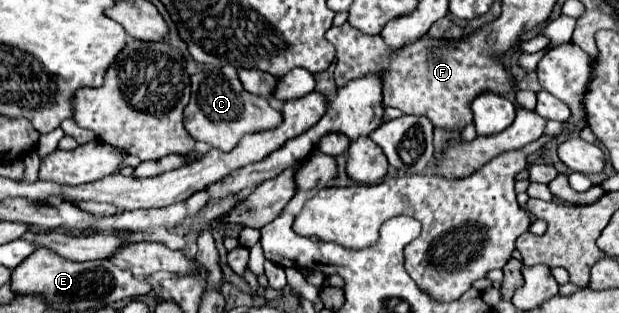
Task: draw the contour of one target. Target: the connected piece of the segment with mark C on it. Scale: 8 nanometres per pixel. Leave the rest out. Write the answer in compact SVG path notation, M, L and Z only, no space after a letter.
M212 67L196 73L192 77L190 105L184 109L186 131L196 141L206 141L222 151L232 151L244 133L256 133L256 131L278 127L282 115L266 99L272 97L272 89L276 87L276 83L278 83L276 77L260 69L240 69L236 75L234 67Z

